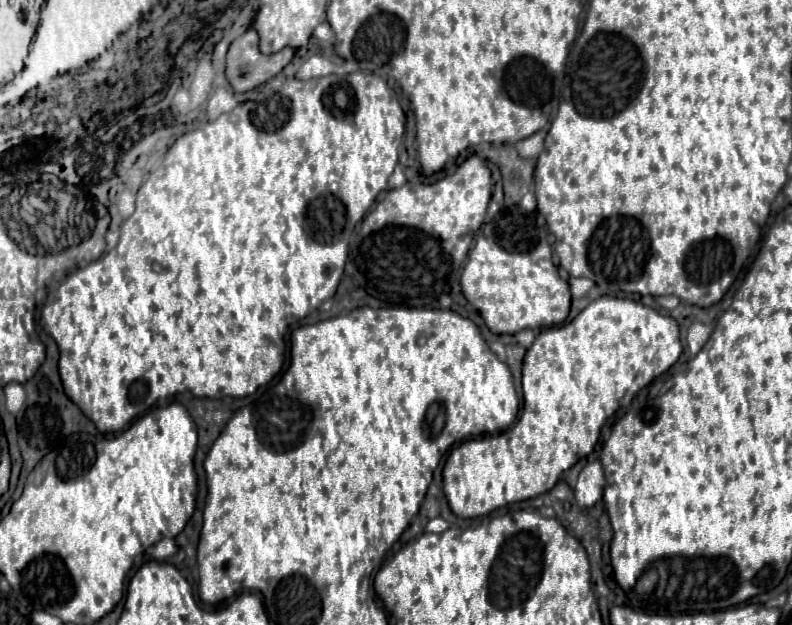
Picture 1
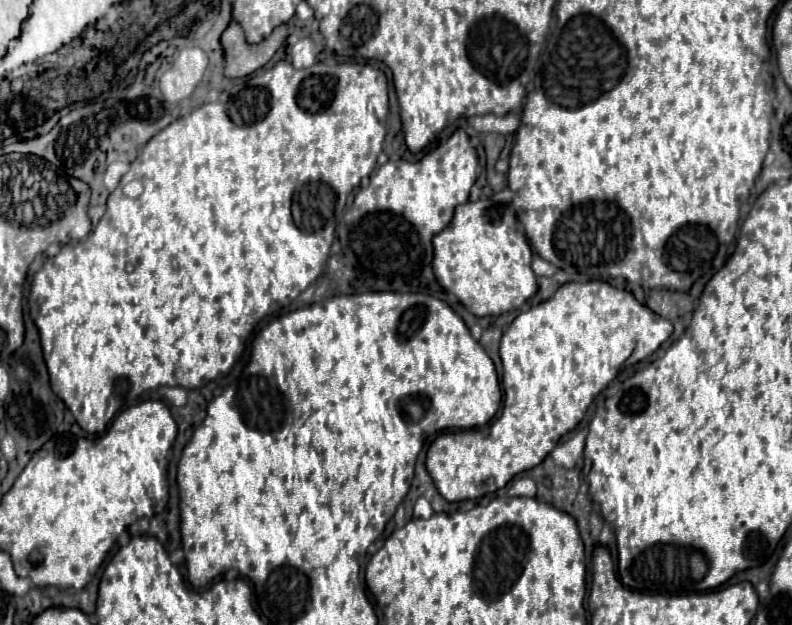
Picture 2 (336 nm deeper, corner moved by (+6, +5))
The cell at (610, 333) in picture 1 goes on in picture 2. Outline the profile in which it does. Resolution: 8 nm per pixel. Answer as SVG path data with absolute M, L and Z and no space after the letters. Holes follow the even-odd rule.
M604 282L562 284L552 298L520 312L500 340L504 388L500 418L488 426L442 432L426 452L426 470L438 492L450 502L480 498L488 492L504 488L516 474L538 466L550 450L554 450L558 440L576 428L594 396L616 378L620 366L638 348L638 342L646 340L646 350L642 348L642 352L644 356L650 356L664 340L668 340L670 334L672 324L668 320L652 314L646 306L636 302L630 292L618 290Z

